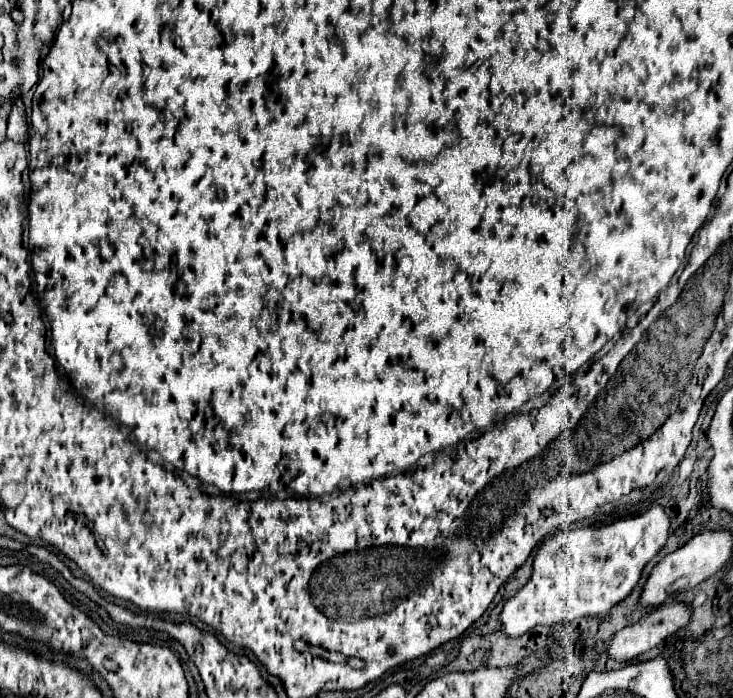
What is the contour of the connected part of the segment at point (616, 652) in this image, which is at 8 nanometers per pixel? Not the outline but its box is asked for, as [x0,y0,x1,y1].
[606,603,690,661]

